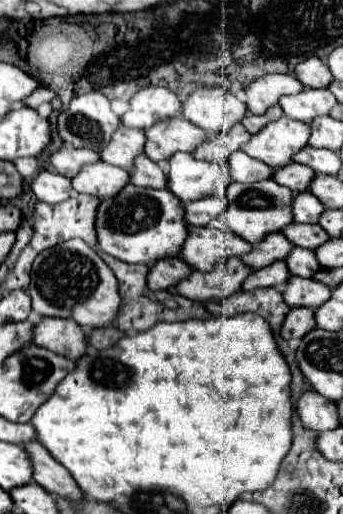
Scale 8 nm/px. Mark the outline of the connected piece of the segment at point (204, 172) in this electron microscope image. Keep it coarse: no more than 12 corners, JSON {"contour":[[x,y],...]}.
{"contour":[[177,152],[167,162],[167,190],[181,202],[225,188],[219,164]]}

